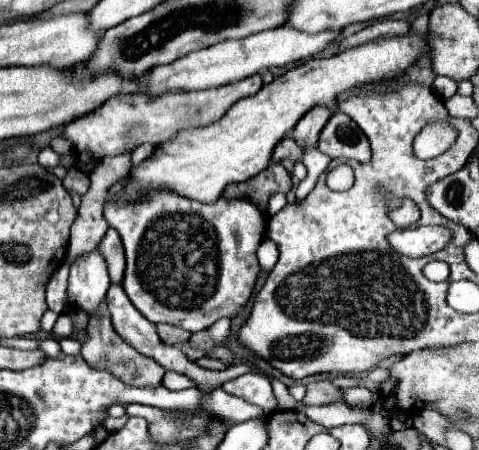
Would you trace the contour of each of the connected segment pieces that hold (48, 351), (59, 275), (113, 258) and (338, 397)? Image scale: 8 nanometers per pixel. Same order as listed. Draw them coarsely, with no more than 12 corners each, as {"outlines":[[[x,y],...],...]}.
{"outlines":[[[53,337],[41,341],[41,351],[47,357],[59,357],[61,347]],[[61,265],[47,283],[47,305],[55,313],[67,307],[69,267]],[[107,229],[99,253],[107,261],[111,283],[125,271],[121,237]],[[329,379],[309,383],[305,405],[345,403]]]}

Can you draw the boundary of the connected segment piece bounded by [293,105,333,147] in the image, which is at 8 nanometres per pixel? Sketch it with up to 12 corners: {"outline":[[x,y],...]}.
{"outline":[[313,107],[295,125],[295,139],[315,147],[333,115],[331,107]]}

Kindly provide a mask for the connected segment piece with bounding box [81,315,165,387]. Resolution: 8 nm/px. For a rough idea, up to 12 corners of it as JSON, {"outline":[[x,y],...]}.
{"outline":[[91,319],[81,357],[131,387],[161,385],[165,369],[127,345],[111,319]]}

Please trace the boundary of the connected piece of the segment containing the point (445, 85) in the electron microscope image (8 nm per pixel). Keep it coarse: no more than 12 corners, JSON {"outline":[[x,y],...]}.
{"outline":[[435,77],[433,89],[449,99],[455,95],[453,79],[449,77]]}

